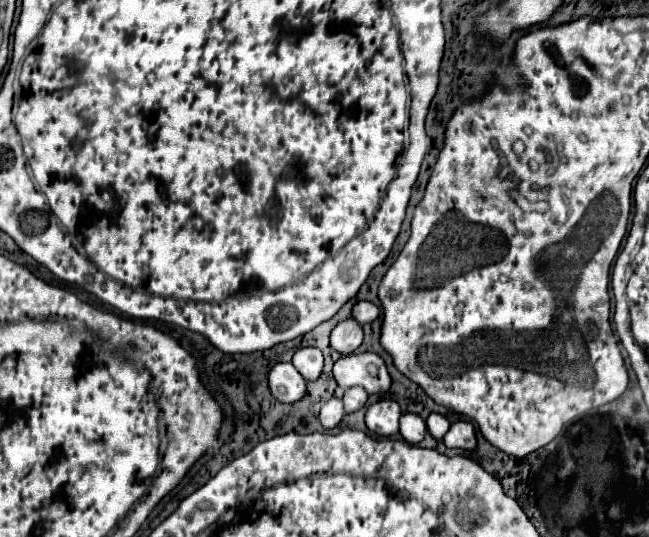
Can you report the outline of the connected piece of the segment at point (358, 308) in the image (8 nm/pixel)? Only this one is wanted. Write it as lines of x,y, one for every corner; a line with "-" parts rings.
358,302
354,306
354,312
352,316
360,322
360,324
368,324
368,322
374,322
378,316
380,316
380,308
372,302

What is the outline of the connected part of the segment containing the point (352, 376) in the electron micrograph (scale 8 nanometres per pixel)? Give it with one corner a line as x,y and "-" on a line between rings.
374,352
340,356
334,364
334,378
342,388
362,386
368,394
386,392
392,384
386,362

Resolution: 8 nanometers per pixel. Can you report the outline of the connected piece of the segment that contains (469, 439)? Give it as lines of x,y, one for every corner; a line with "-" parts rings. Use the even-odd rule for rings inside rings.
458,420
450,424
450,430
444,434
446,448
462,448
462,450
474,450
476,448
476,432
472,422

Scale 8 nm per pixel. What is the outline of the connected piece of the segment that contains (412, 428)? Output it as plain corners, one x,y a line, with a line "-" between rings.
402,414
400,418
400,434
406,442
418,444
426,436
426,424
418,414

